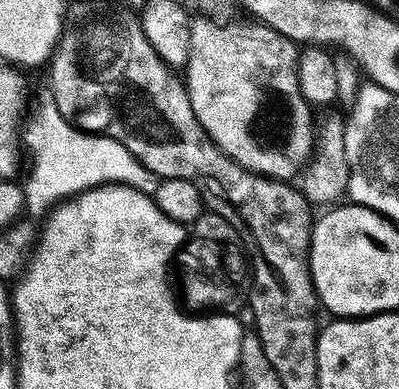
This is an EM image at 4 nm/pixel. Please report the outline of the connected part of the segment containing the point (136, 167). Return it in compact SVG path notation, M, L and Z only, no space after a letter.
M44 94L25 120L25 148L29 151L29 177L23 180L25 208L28 215L44 217L54 206L78 196L89 188L104 184L131 186L140 192L152 193L155 177L115 138L84 131L59 114L52 95Z

